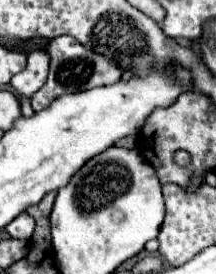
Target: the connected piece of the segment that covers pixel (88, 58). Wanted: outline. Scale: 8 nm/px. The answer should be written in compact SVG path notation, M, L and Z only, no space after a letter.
M59 36L53 38L51 42L47 42L47 50L51 54L51 70L49 70L49 78L45 82L43 88L39 88L33 96L31 96L31 106L35 112L43 110L47 104L51 104L51 100L55 100L61 94L71 94L71 92L83 92L95 86L107 86L113 84L115 80L121 78L123 70L119 64L115 64L113 60L99 56L97 52L85 48L81 42L77 42L71 36Z

